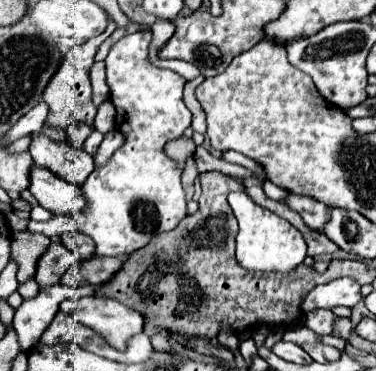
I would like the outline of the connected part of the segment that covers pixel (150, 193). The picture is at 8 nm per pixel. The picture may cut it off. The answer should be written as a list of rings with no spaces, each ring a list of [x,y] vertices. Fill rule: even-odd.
[[[138,31],[122,37],[112,45],[106,57],[106,83],[110,87],[110,101],[116,107],[116,127],[124,133],[126,143],[112,155],[110,163],[102,169],[90,173],[88,181],[82,185],[84,199],[88,201],[88,209],[76,217],[52,217],[48,221],[30,221],[28,231],[42,233],[46,237],[56,237],[66,231],[80,231],[94,239],[98,255],[116,255],[124,257],[132,251],[148,245],[154,235],[162,231],[174,229],[188,213],[186,213],[186,197],[180,183],[180,169],[172,159],[164,155],[164,145],[170,139],[182,137],[184,129],[190,125],[190,111],[184,105],[184,85],[186,79],[170,69],[158,69],[148,61],[148,43],[152,33]]]

